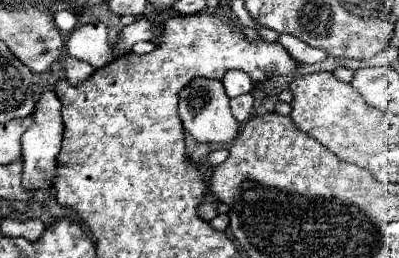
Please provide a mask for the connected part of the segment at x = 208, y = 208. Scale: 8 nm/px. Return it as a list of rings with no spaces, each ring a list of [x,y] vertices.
[[[220,200],[212,203],[204,203],[198,206],[198,214],[206,221],[211,221],[218,215],[217,206],[221,203]]]

